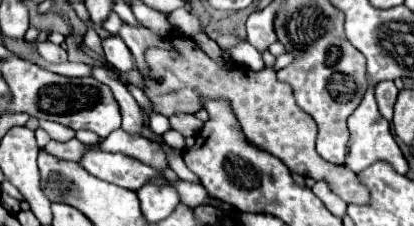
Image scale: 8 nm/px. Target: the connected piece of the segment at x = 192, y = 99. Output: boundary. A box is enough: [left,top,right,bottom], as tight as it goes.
[145,33,369,205]

